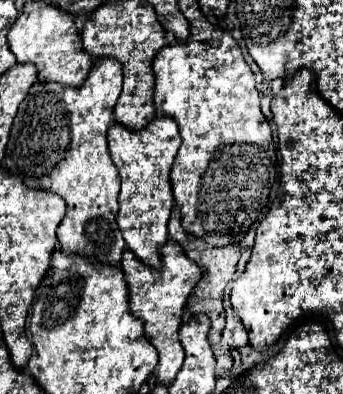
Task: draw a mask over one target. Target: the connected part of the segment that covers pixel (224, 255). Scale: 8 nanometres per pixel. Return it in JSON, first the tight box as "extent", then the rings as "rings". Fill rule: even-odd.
{"extent":[168,208,240,322],"rings":[[[178,208],[172,210],[172,216],[170,216],[170,222],[168,222],[168,236],[178,242],[182,248],[184,248],[184,254],[196,262],[200,268],[202,268],[202,278],[200,282],[196,284],[196,288],[192,290],[190,298],[188,298],[188,310],[192,316],[196,314],[206,314],[212,320],[218,320],[218,322],[224,322],[224,308],[222,308],[222,296],[224,296],[224,288],[226,284],[234,278],[234,270],[236,270],[236,264],[238,264],[238,258],[240,258],[240,252],[236,246],[228,246],[228,248],[214,248],[214,246],[208,246],[204,240],[198,240],[190,234],[186,234],[180,226],[180,212]]]}

